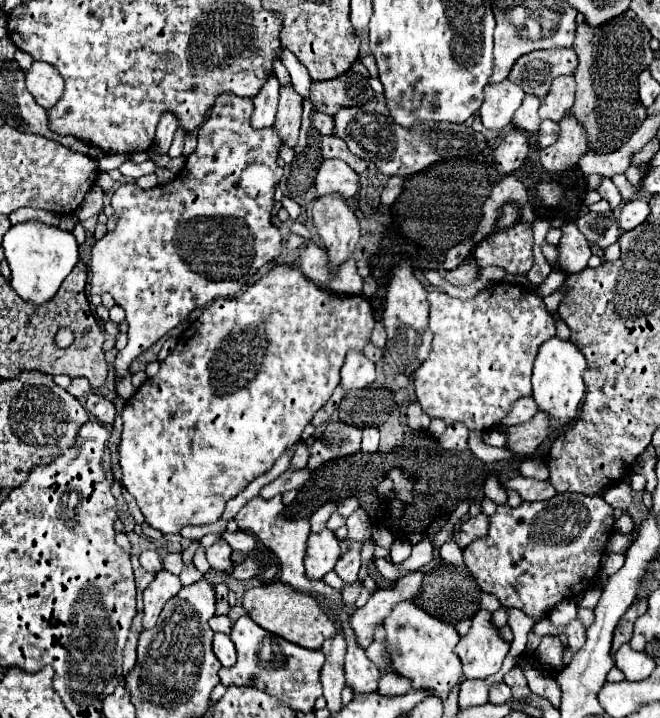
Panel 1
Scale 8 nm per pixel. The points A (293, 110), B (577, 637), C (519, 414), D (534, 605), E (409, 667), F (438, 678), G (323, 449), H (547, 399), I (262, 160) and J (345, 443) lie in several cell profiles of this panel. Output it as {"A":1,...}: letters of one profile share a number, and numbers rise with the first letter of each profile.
{"A":1,"B":2,"C":3,"D":4,"E":5,"F":5,"G":6,"H":7,"I":8,"J":6}

